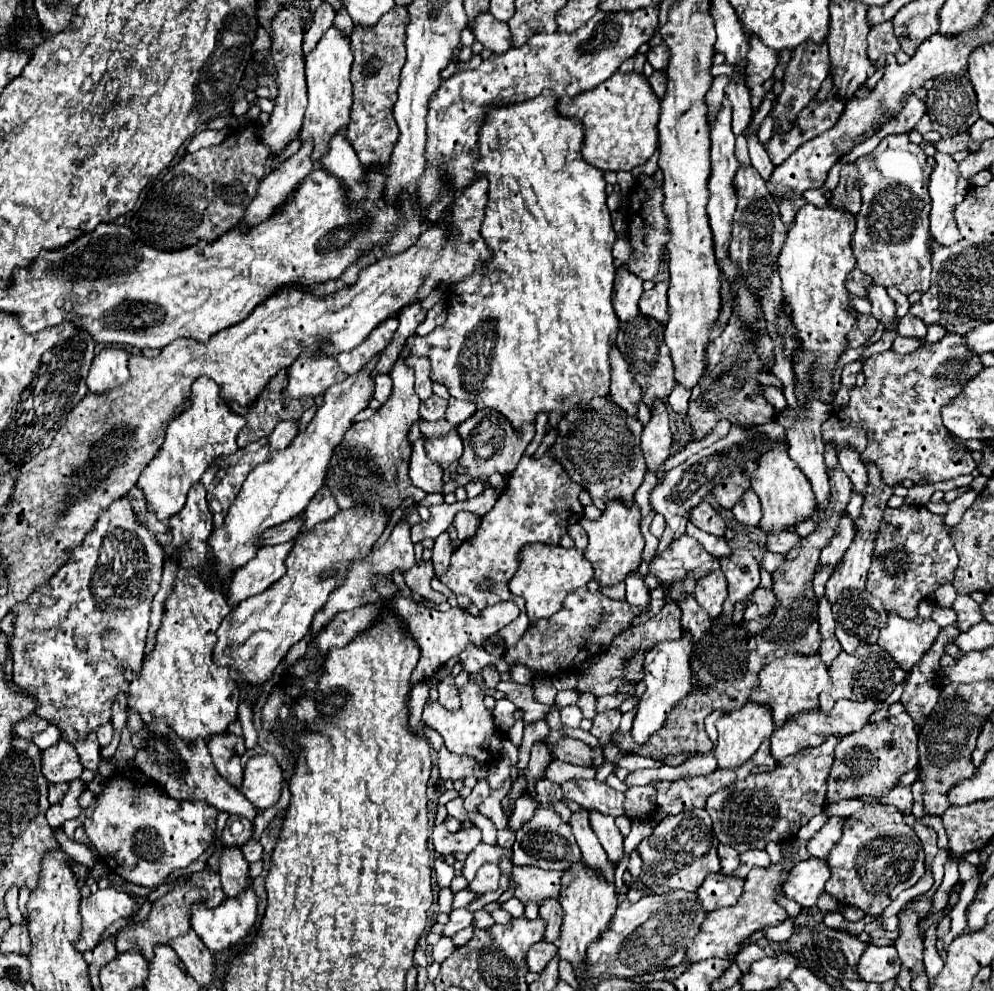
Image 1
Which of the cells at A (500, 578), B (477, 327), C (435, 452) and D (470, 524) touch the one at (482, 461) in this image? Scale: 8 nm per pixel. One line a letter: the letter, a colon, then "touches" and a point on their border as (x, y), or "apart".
A: touches (517, 464)
B: touches (506, 417)
C: touches (462, 443)
D: apart

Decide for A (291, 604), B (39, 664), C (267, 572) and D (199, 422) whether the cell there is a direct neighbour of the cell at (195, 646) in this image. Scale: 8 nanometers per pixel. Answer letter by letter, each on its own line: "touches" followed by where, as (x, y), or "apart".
A: touches (216, 642)
B: touches (132, 671)
C: touches (227, 599)
D: touches (169, 515)

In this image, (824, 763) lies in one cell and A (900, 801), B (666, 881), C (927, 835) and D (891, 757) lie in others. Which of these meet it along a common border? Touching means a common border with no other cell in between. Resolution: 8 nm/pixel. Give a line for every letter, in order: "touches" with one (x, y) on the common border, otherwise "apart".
A: apart
B: touches (711, 825)
C: apart
D: touches (826, 784)

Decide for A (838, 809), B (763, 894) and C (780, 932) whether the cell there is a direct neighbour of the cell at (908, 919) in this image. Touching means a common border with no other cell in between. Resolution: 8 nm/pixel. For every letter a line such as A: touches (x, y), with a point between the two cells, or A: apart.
A: apart
B: apart
C: apart

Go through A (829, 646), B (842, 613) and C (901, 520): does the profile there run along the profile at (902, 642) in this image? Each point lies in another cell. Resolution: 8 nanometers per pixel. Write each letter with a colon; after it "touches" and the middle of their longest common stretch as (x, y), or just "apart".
A: apart
B: touches (882, 626)
C: touches (901, 615)

